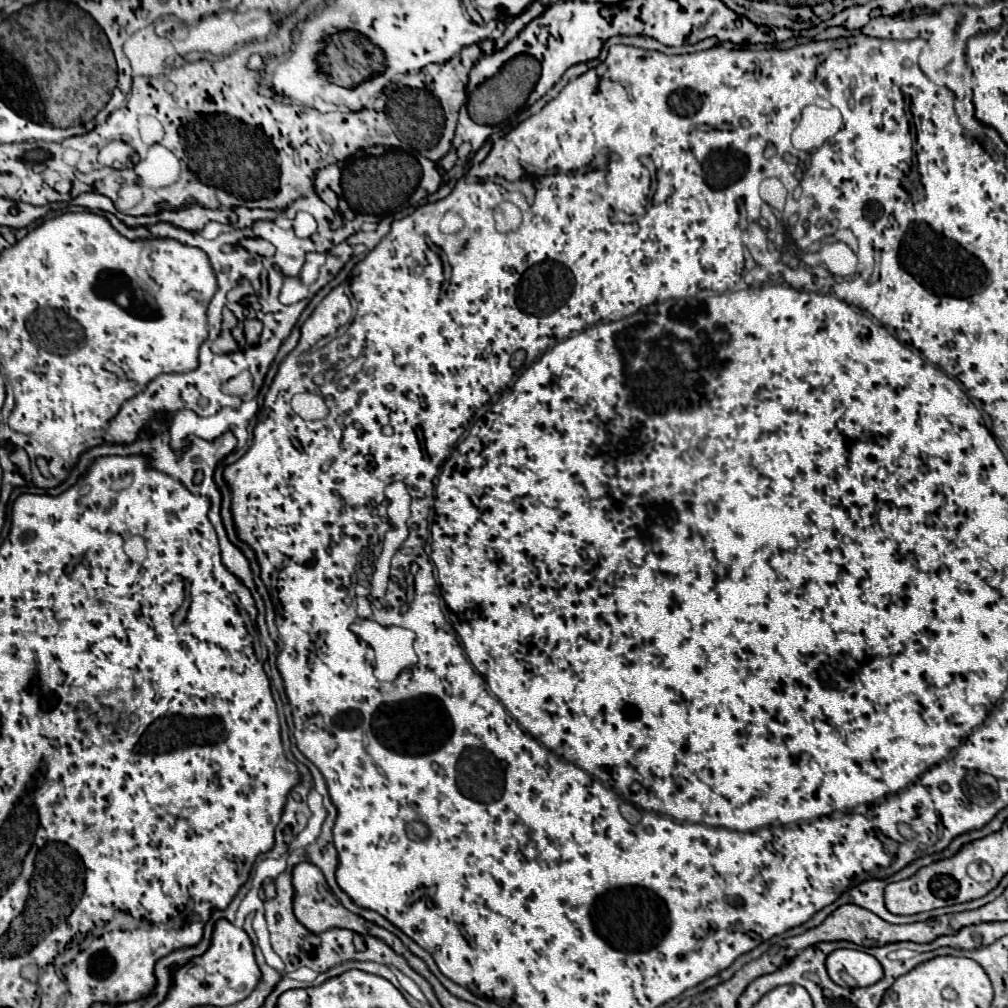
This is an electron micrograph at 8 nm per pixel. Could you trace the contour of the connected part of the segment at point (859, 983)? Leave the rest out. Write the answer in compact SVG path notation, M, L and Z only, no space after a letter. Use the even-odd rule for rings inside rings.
M836 949L826 957L830 979L840 987L868 987L882 979L876 957L858 949Z

